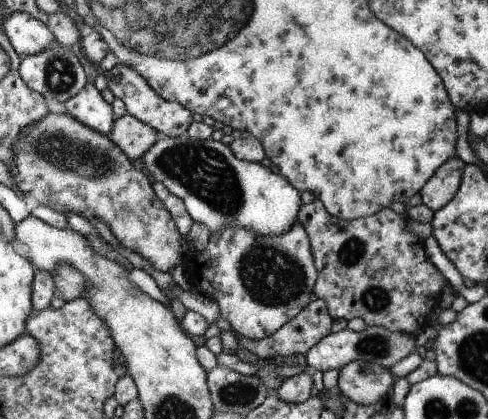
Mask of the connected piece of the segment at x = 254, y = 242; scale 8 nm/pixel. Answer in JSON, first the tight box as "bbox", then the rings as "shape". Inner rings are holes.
{"bbox":[184,220,318,341],"shape":[[[298,220],[286,233],[277,236],[259,235],[249,229],[229,225],[221,232],[211,233],[203,251],[193,252],[189,249],[184,264],[192,290],[207,294],[217,302],[222,318],[229,321],[231,330],[237,336],[254,341],[260,341],[277,333],[315,298],[314,286],[318,280],[317,264],[314,262],[310,237]]]}

